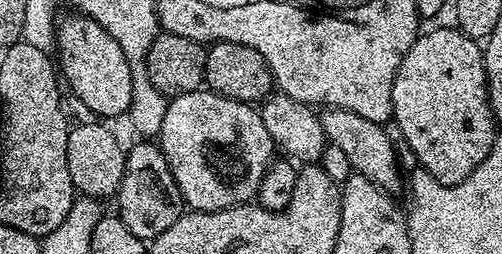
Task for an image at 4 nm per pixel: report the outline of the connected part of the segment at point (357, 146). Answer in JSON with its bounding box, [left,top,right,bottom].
[319,107,405,193]

